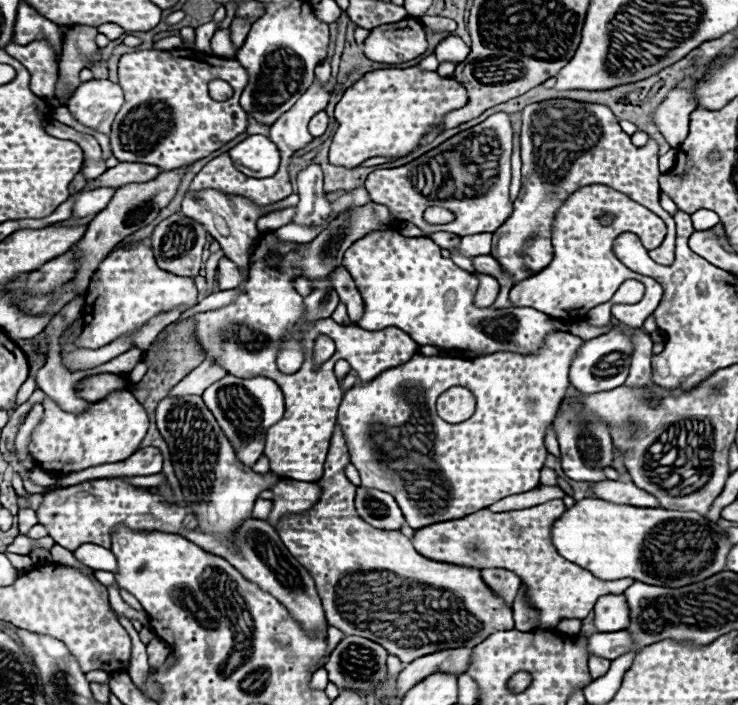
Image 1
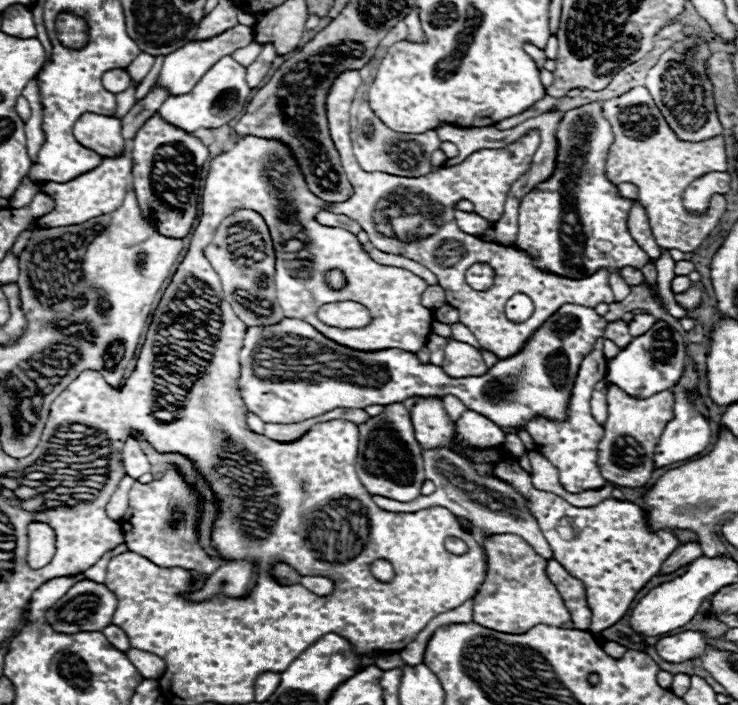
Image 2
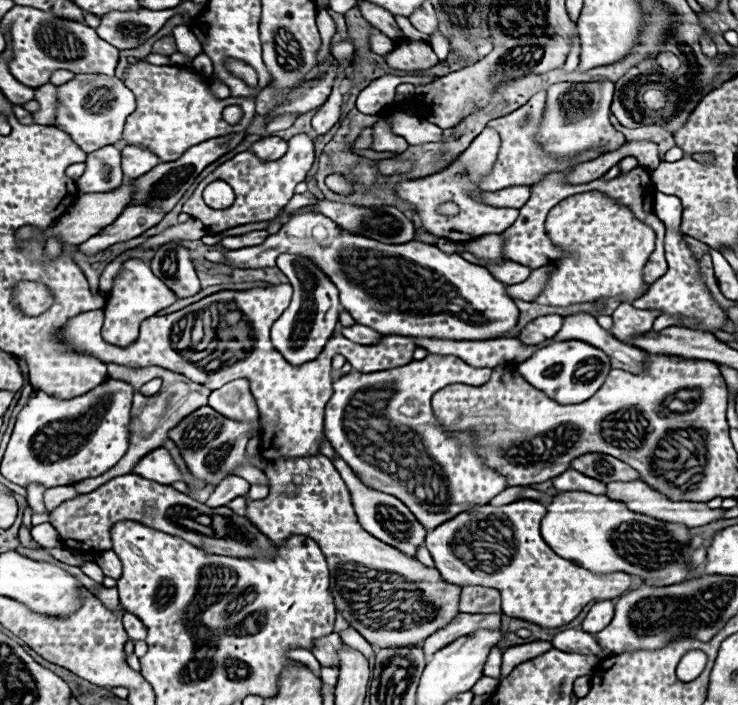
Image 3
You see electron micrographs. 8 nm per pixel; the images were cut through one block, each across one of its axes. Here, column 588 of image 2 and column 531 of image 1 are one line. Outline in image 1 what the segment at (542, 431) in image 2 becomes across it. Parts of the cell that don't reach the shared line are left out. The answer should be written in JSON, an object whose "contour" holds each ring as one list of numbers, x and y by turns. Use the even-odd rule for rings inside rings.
{"contour":[[552,332,534,354,496,352,474,360,416,354,416,358,408,360,404,366,386,370,368,384,352,386,344,392,338,408,338,424,350,452,350,462,360,472,362,486,392,494,402,508,408,526,414,530,464,518,476,510,488,508,500,498,534,490,540,486,540,470,548,454,544,448,544,432,556,418,566,396,570,386,568,368,582,344,584,340,574,334],[452,386,464,386,478,398,478,416,468,418,464,424,448,424,436,414,436,398]]}

